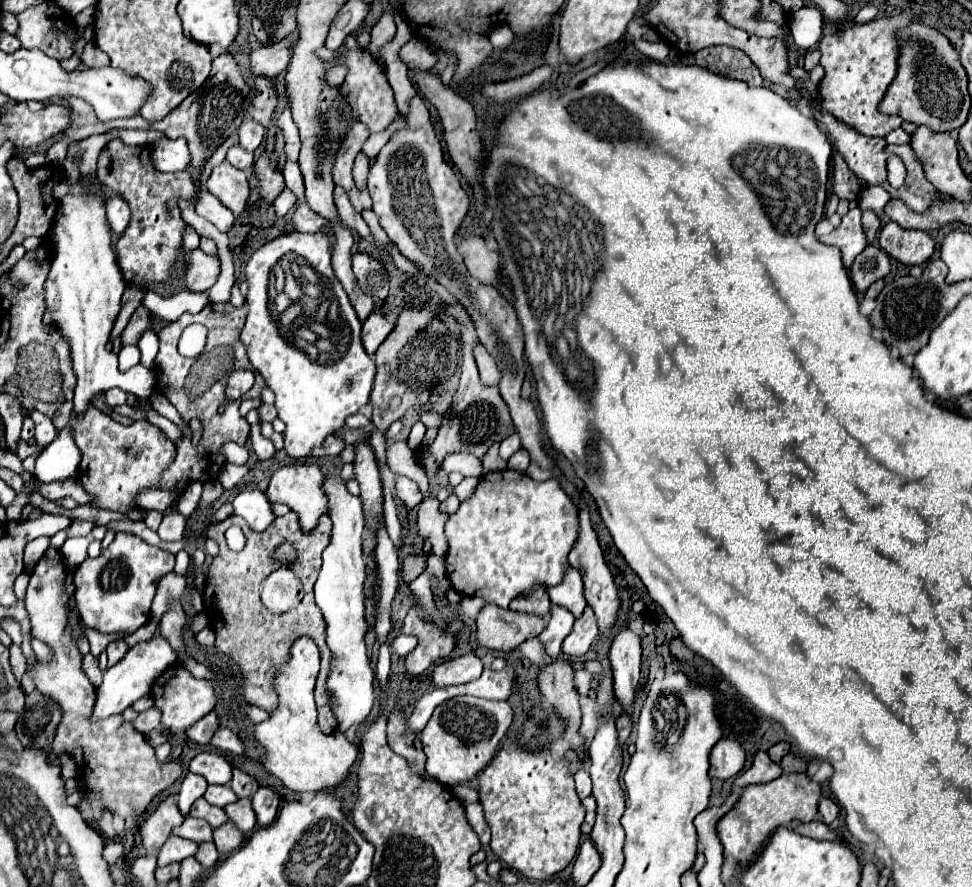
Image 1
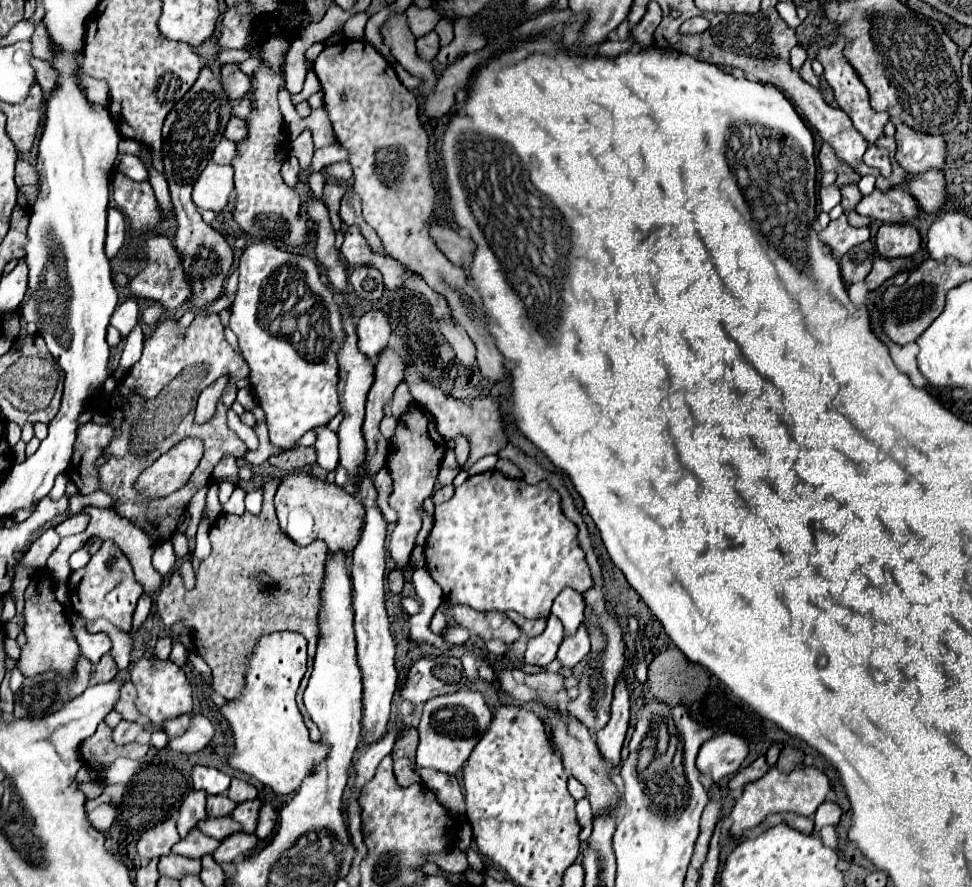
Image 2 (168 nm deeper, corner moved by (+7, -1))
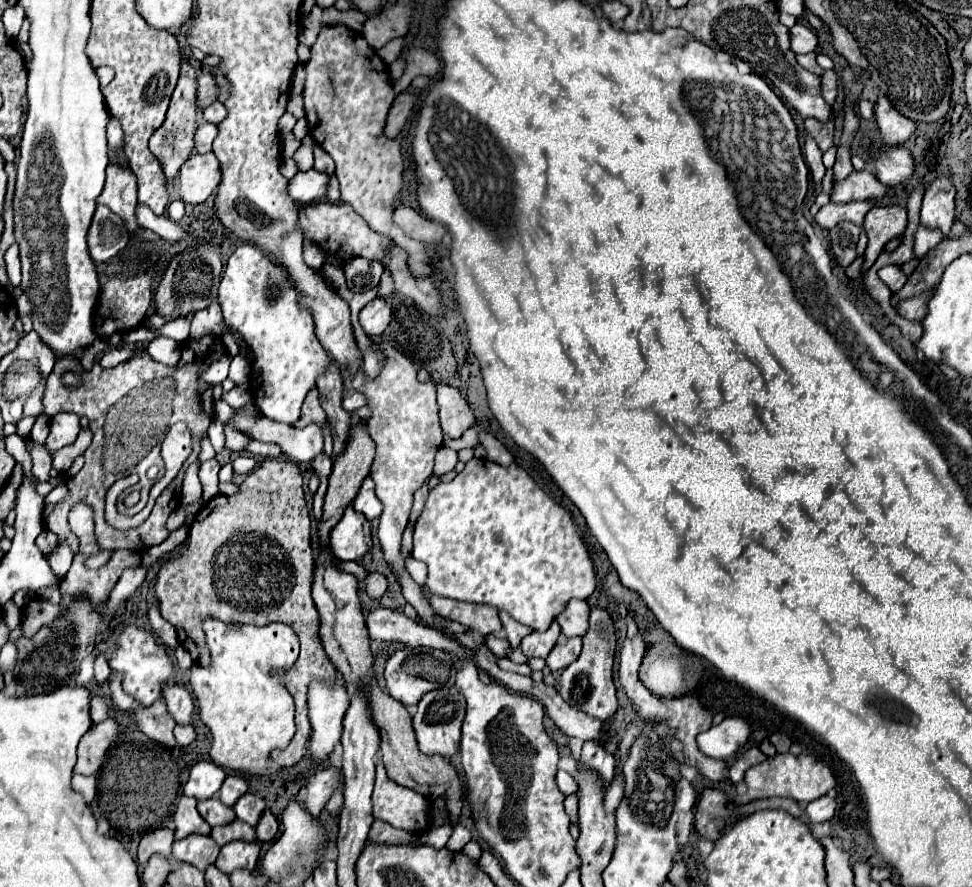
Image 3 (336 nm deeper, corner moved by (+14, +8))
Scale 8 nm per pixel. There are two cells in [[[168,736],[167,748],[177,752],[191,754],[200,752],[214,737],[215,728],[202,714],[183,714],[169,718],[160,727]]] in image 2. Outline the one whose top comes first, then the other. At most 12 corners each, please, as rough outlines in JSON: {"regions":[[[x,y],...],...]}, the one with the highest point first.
{"regions":[[[191,711],[183,736],[169,739],[167,748],[200,752],[214,737],[215,728],[202,714]],[[190,714],[162,724],[168,740],[183,736],[189,728]]]}

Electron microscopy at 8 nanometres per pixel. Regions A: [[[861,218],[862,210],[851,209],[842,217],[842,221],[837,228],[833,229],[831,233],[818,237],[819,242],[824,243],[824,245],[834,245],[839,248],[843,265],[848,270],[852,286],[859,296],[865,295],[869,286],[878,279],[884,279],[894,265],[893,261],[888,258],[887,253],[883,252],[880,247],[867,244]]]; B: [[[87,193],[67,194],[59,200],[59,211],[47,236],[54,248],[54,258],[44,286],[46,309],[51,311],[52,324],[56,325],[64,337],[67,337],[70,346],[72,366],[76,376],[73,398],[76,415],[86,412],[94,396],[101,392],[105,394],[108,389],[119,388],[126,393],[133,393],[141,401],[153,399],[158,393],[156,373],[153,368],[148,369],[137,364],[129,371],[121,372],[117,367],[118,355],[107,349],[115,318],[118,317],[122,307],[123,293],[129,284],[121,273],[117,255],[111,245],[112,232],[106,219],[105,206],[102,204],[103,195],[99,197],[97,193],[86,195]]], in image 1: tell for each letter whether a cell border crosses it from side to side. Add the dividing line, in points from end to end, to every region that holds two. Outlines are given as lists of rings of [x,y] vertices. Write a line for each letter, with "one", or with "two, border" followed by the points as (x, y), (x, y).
A: two, border (868, 244), (854, 258), (849, 270)
B: one

